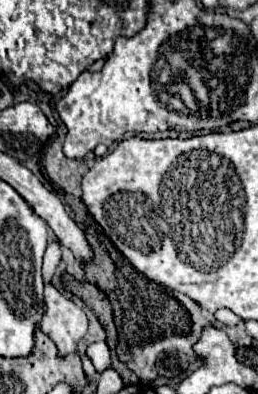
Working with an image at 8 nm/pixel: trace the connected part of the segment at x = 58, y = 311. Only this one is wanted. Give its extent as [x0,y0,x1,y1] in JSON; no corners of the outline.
[39,285,87,357]

